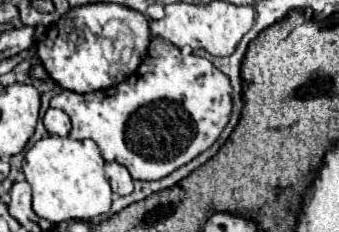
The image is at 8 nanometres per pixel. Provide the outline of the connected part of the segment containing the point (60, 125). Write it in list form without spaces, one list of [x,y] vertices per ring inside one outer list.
[[[48,109],[44,115],[44,127],[48,129],[50,135],[60,135],[60,137],[68,137],[70,135],[70,117],[60,111],[60,109]]]

